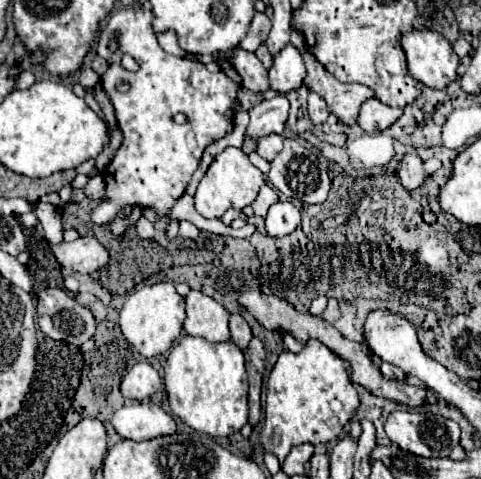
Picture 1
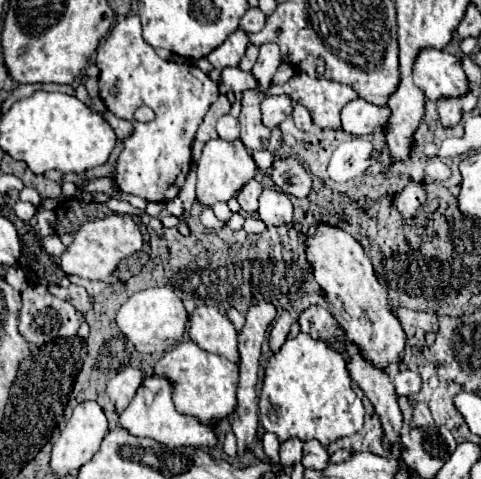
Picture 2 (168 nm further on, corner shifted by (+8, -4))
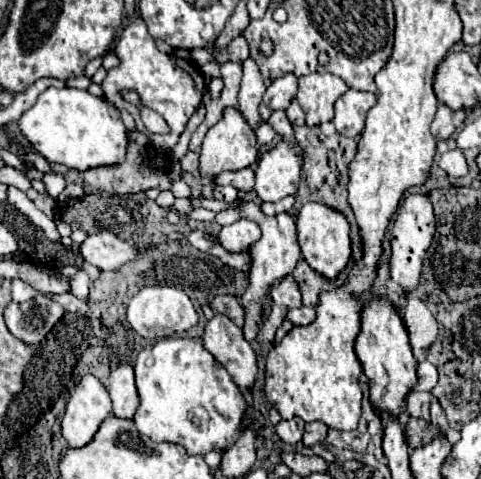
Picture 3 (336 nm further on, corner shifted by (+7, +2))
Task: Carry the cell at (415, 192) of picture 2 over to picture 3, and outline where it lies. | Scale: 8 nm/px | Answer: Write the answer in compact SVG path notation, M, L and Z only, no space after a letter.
M411 194L403 200L395 224L391 228L391 280L397 282L403 290L403 294L413 292L419 286L419 278L421 278L421 266L423 266L423 258L425 252L429 250L431 242L433 242L433 234L435 234L435 218L433 218L433 206L429 202L427 196L419 196L419 194Z

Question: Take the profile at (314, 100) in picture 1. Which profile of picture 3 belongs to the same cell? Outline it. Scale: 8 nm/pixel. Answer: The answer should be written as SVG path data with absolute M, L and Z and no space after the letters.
M293 100L293 102L289 104L289 108L287 108L287 118L289 118L289 122L291 122L293 126L303 126L303 124L305 124L305 114L303 114L301 106L297 104L297 100Z

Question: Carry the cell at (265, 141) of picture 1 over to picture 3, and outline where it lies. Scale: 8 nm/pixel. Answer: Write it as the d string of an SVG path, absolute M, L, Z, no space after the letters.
M253 60L243 62L243 80L241 80L241 90L239 90L239 110L245 114L245 120L257 128L259 126L259 102L265 92L263 76L257 70L257 64Z

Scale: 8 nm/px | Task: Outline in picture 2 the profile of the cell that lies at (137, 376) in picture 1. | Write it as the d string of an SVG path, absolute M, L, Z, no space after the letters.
M124 368L122 372L118 372L108 382L106 394L114 402L118 412L124 412L124 408L128 408L130 400L136 396L136 390L140 388L142 380L144 380L142 370L138 370L138 368Z

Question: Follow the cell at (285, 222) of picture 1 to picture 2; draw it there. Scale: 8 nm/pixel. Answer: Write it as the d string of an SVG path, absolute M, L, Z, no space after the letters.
M272 188L272 190L264 190L260 194L258 214L266 226L284 226L284 224L292 222L294 208L284 192L278 192Z

